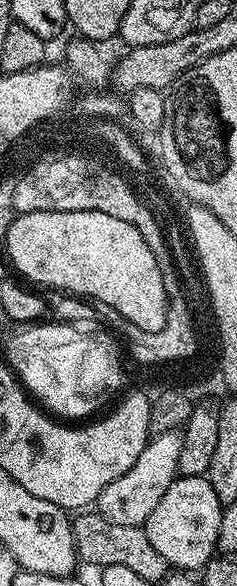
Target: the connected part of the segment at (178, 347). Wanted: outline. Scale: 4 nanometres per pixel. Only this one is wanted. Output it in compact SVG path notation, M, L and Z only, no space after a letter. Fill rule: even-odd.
M162 226L154 230L154 246L150 248L156 259L156 264L160 267L160 274L164 280L164 292L167 300L164 326L158 329L155 334L146 334L146 332L142 332L142 330L138 330L138 328L128 326L128 320L126 318L119 316L110 305L104 304L103 302L95 303L97 317L101 319L103 319L103 317L106 318L105 321L107 321L110 326L120 324L120 326L126 330L126 334L130 336L134 354L136 354L138 358L142 358L142 360L162 360L162 358L174 358L174 356L190 354L192 348L194 348L194 340L192 340L192 331L188 323L194 319L194 316L193 313L190 312L188 304L182 294L182 284L176 270L174 258L166 242L166 234Z

